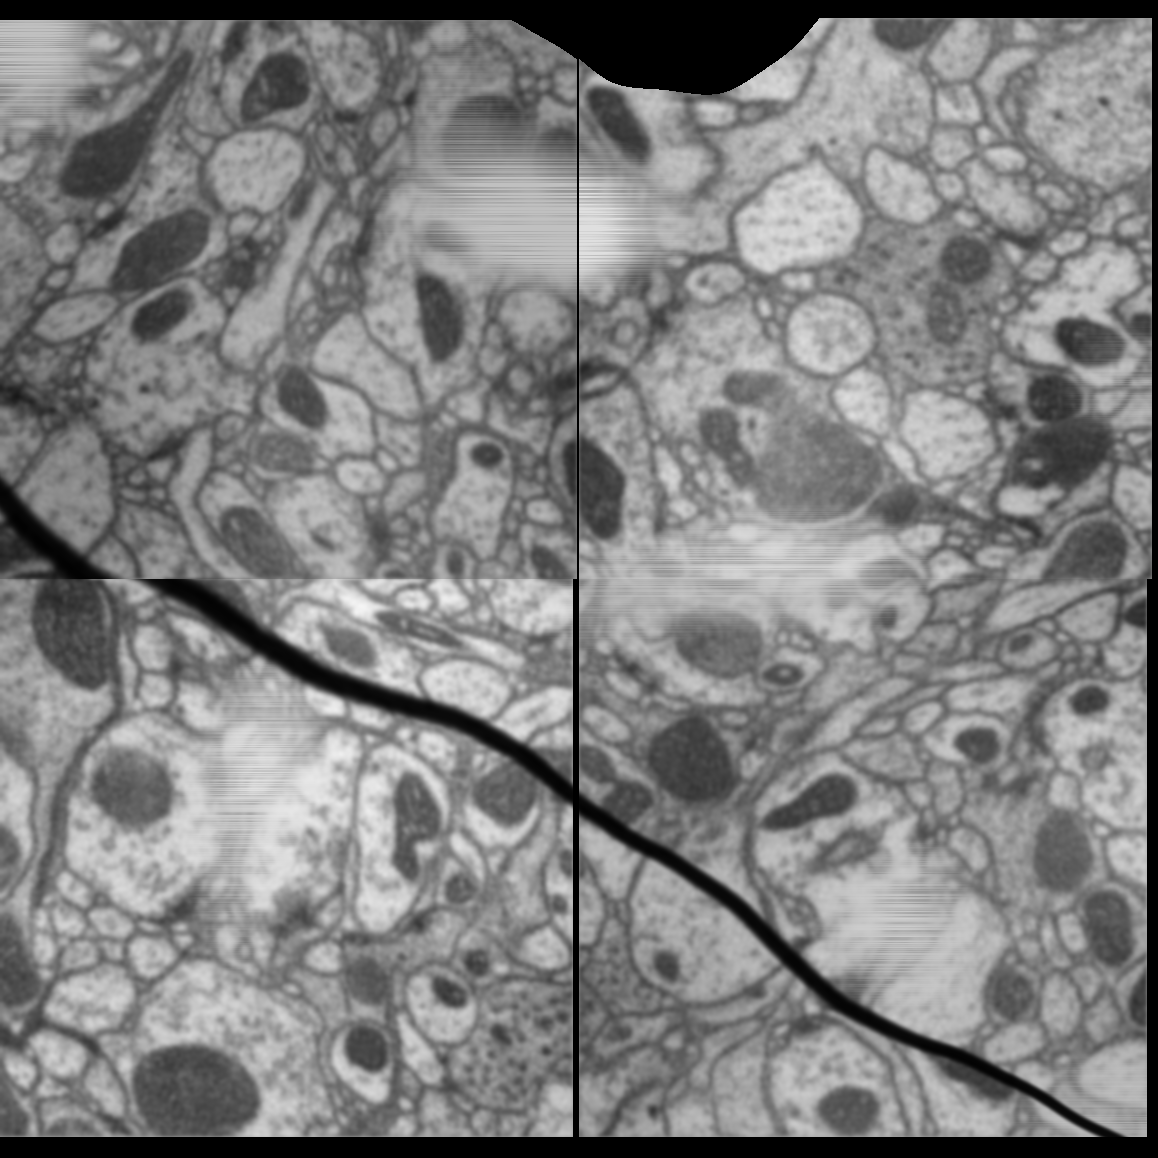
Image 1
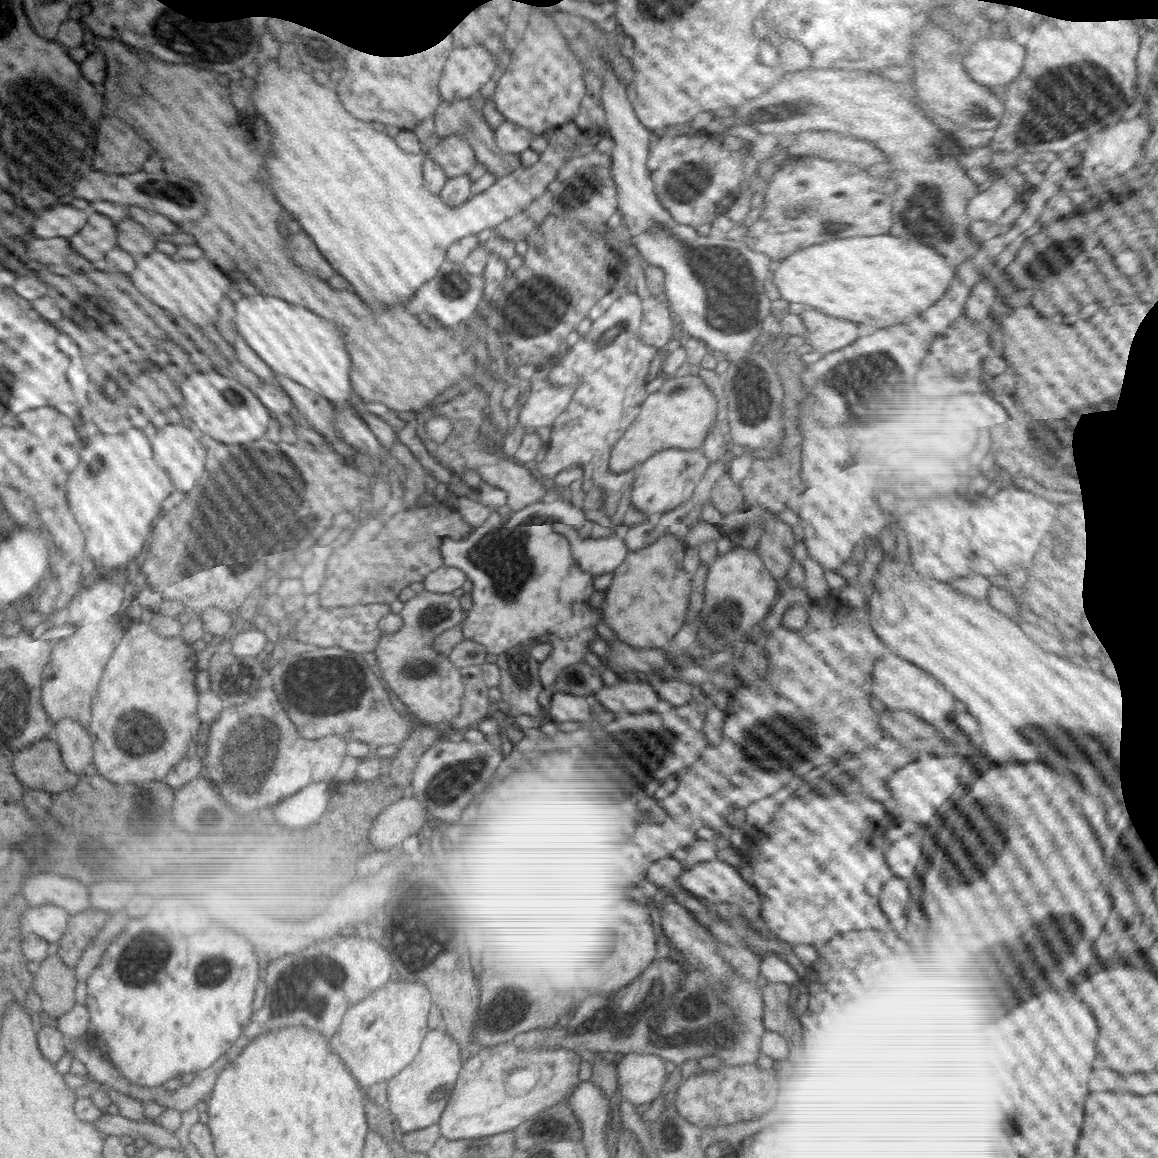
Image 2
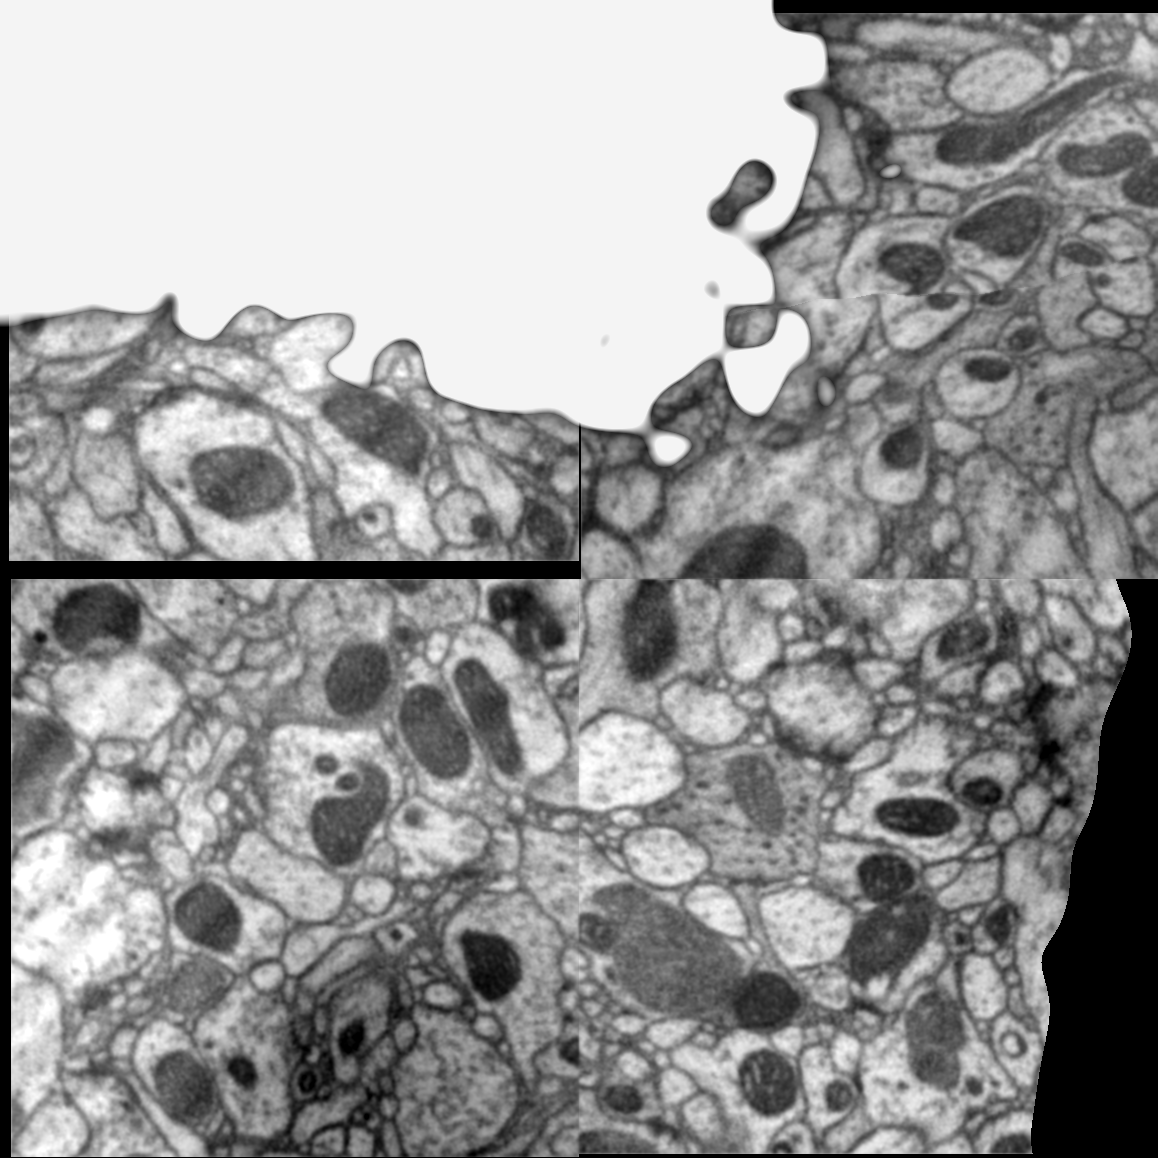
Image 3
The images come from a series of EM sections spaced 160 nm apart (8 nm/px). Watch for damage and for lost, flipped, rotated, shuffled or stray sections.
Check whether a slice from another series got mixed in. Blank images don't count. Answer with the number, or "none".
none

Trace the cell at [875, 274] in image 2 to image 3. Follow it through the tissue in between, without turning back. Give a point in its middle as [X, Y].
[127, 697]

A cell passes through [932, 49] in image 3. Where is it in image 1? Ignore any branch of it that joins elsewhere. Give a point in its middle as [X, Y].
[420, 631]

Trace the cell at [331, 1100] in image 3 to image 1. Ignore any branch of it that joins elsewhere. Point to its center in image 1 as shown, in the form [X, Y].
[383, 582]

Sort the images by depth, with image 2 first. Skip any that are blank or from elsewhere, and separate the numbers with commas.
2, 1, 3

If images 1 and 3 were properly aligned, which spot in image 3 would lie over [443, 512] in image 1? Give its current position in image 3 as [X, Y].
[340, 1003]

